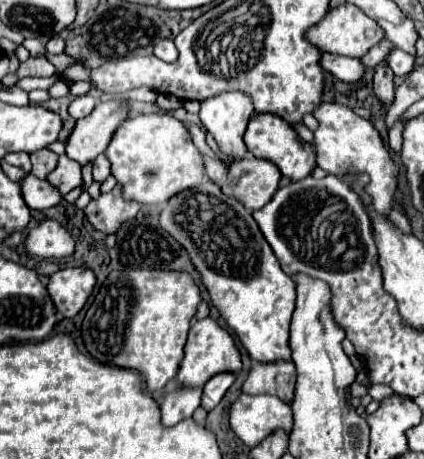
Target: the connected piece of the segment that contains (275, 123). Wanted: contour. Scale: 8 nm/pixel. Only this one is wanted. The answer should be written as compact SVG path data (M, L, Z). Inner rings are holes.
M256 113L248 123L244 143L248 145L250 153L254 153L260 159L272 161L282 171L282 175L292 181L300 181L300 179L308 177L312 173L312 169L316 167L314 147L310 143L304 145L304 141L298 137L298 133L286 121L282 121L282 117L278 117L278 115Z

